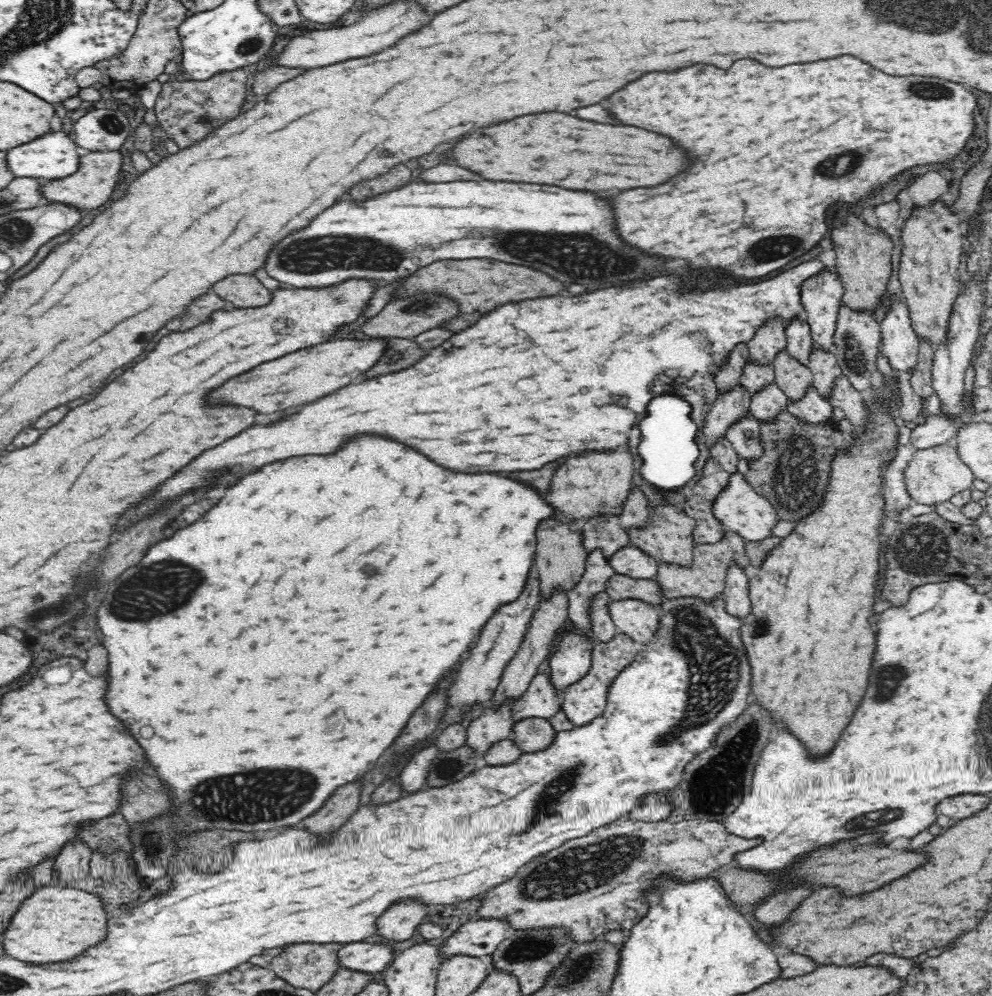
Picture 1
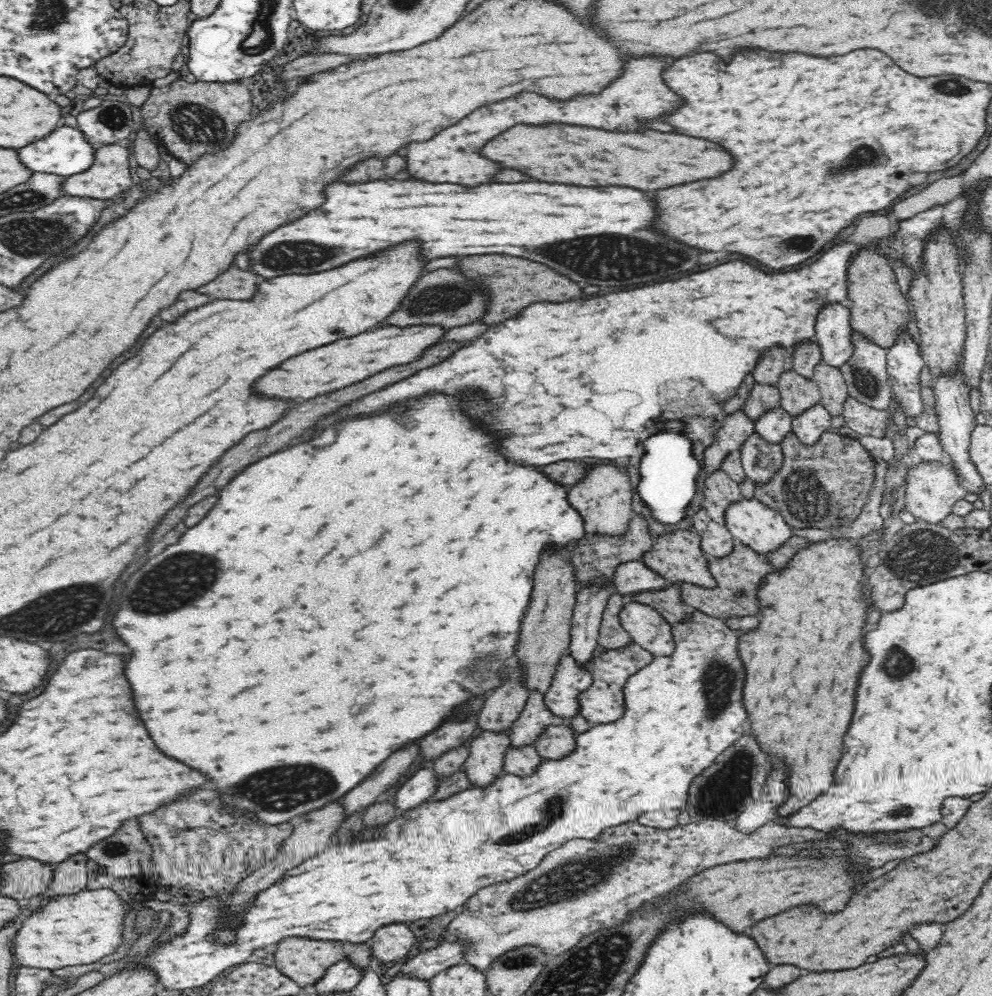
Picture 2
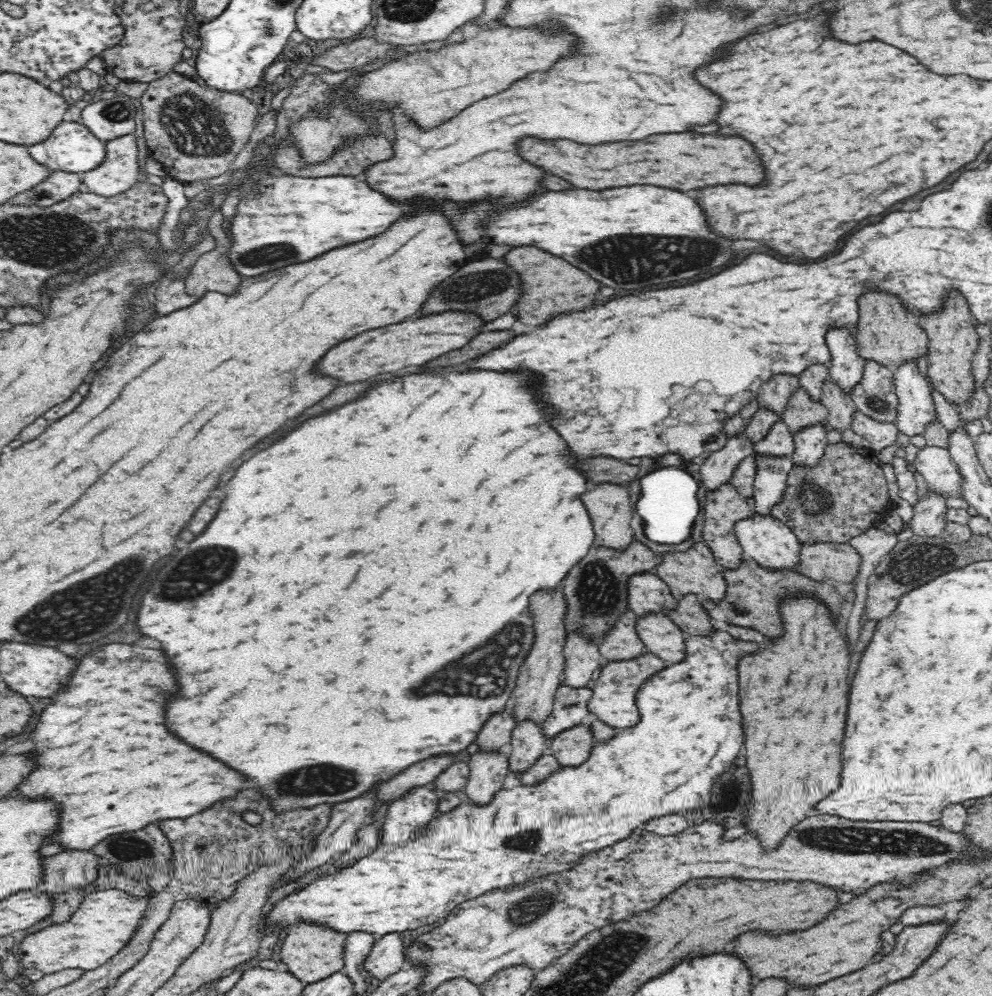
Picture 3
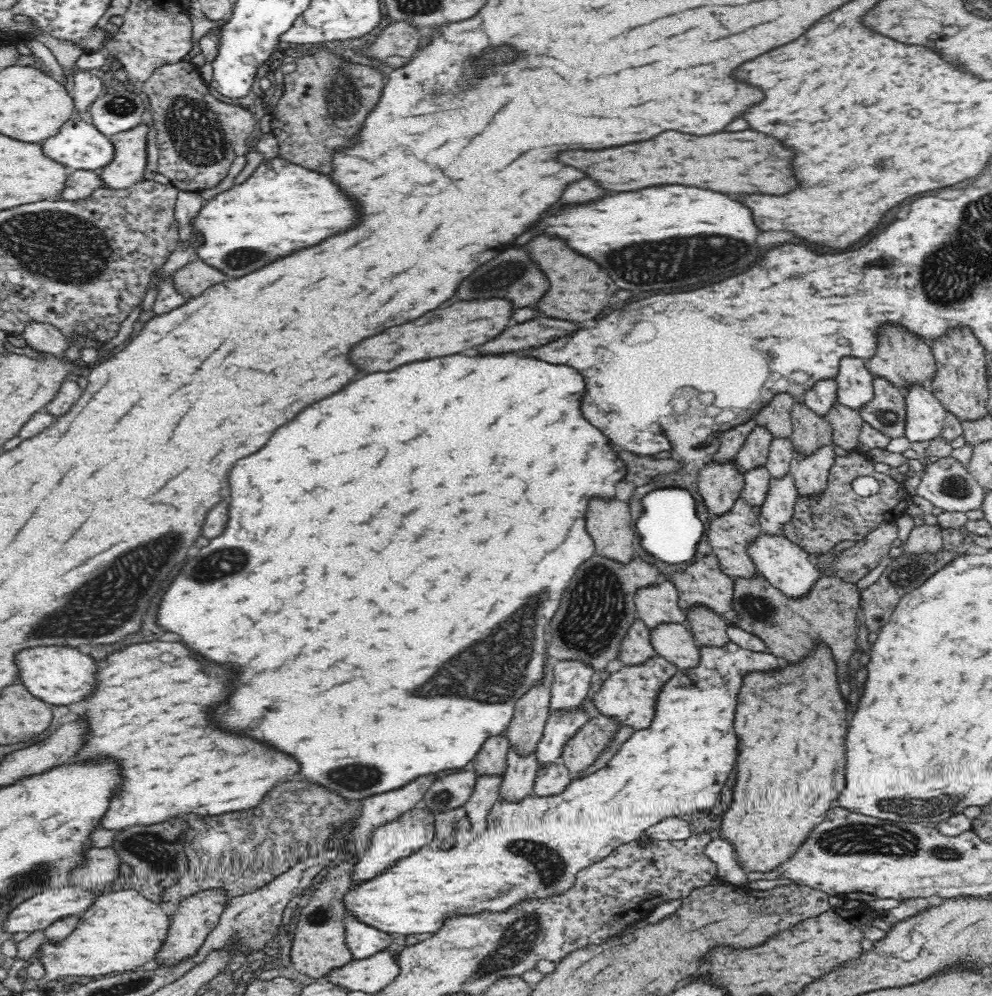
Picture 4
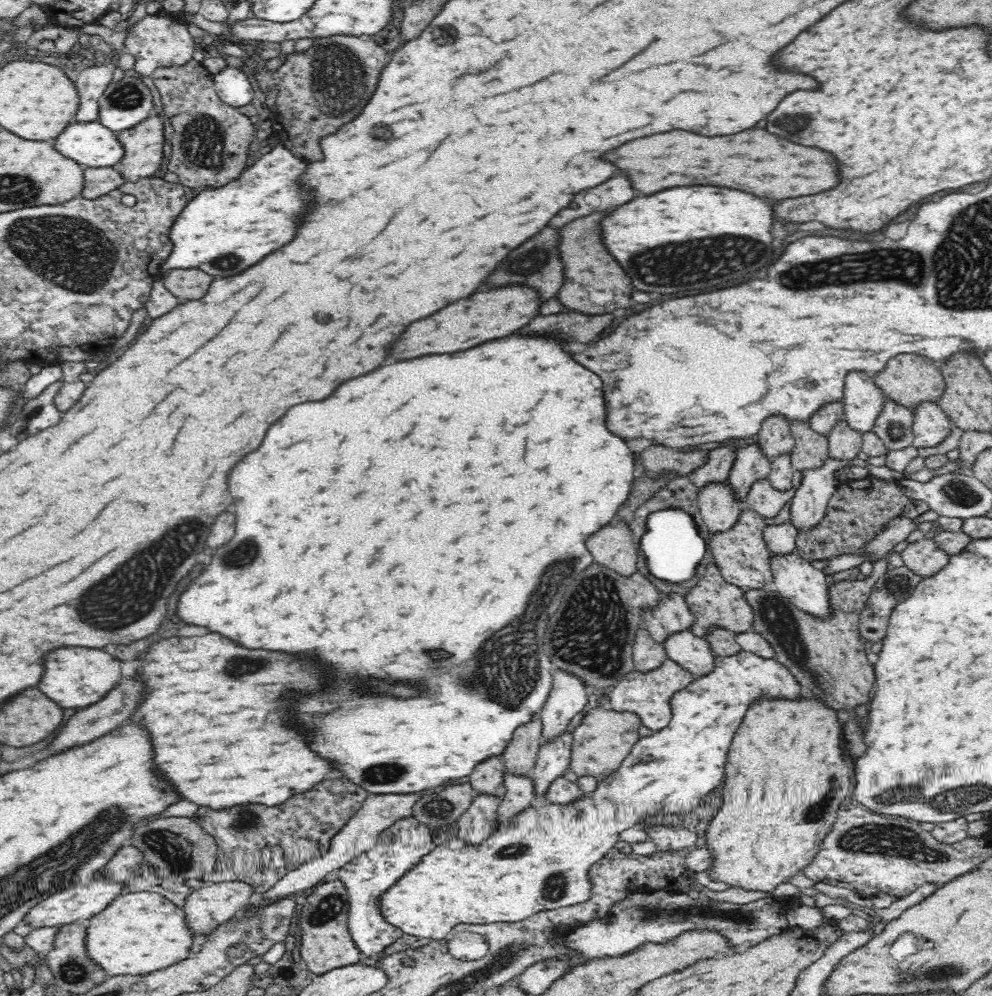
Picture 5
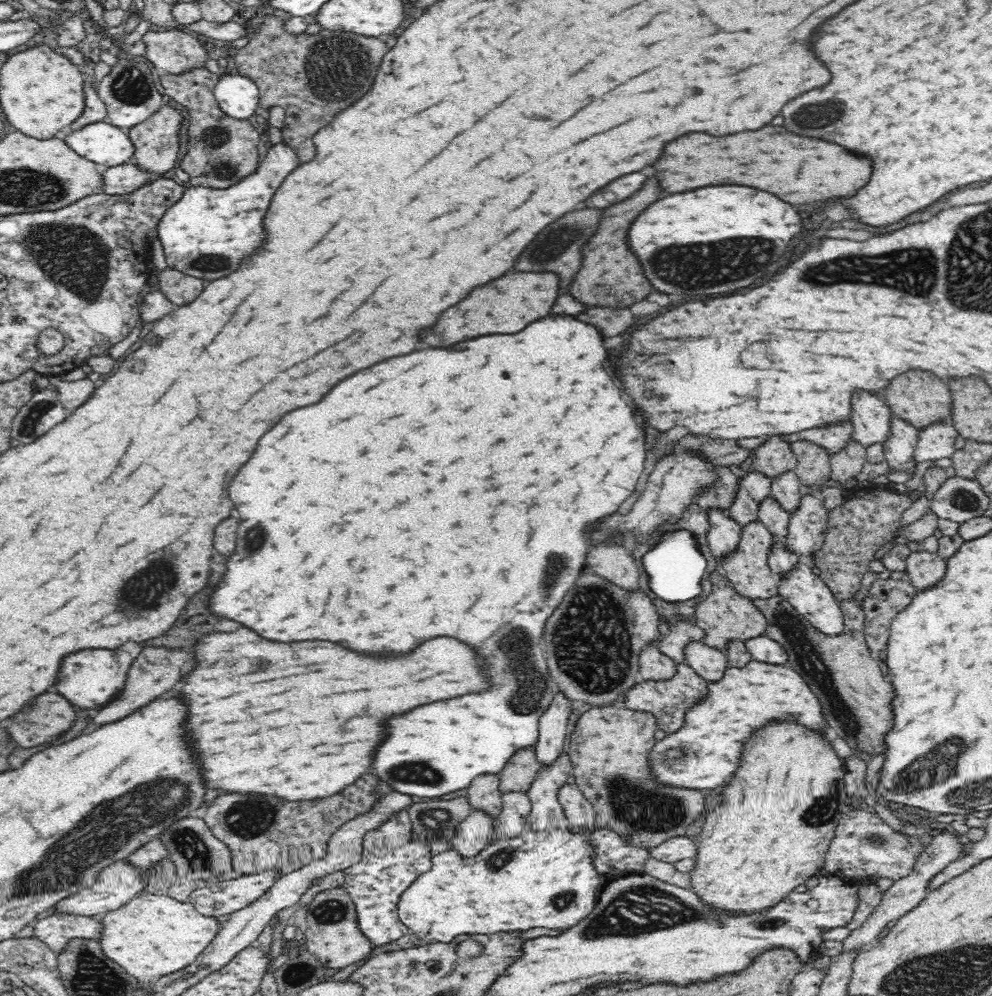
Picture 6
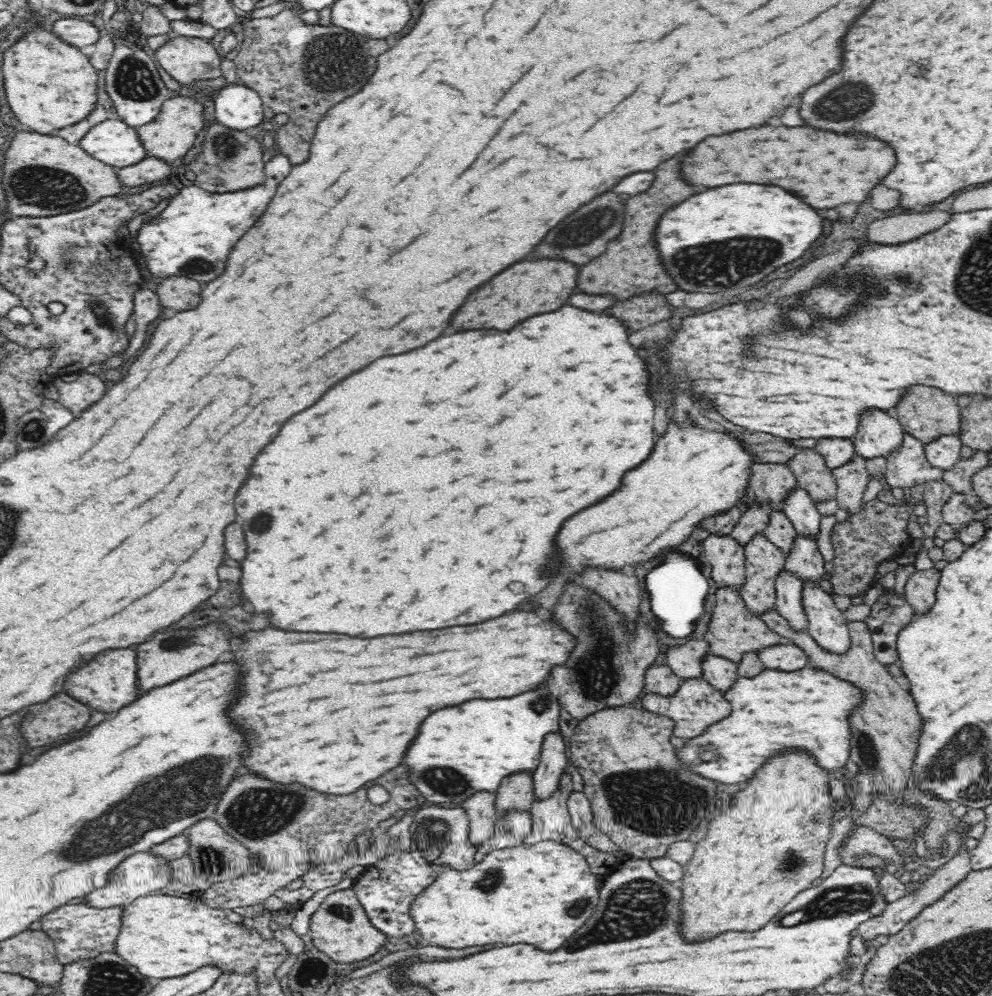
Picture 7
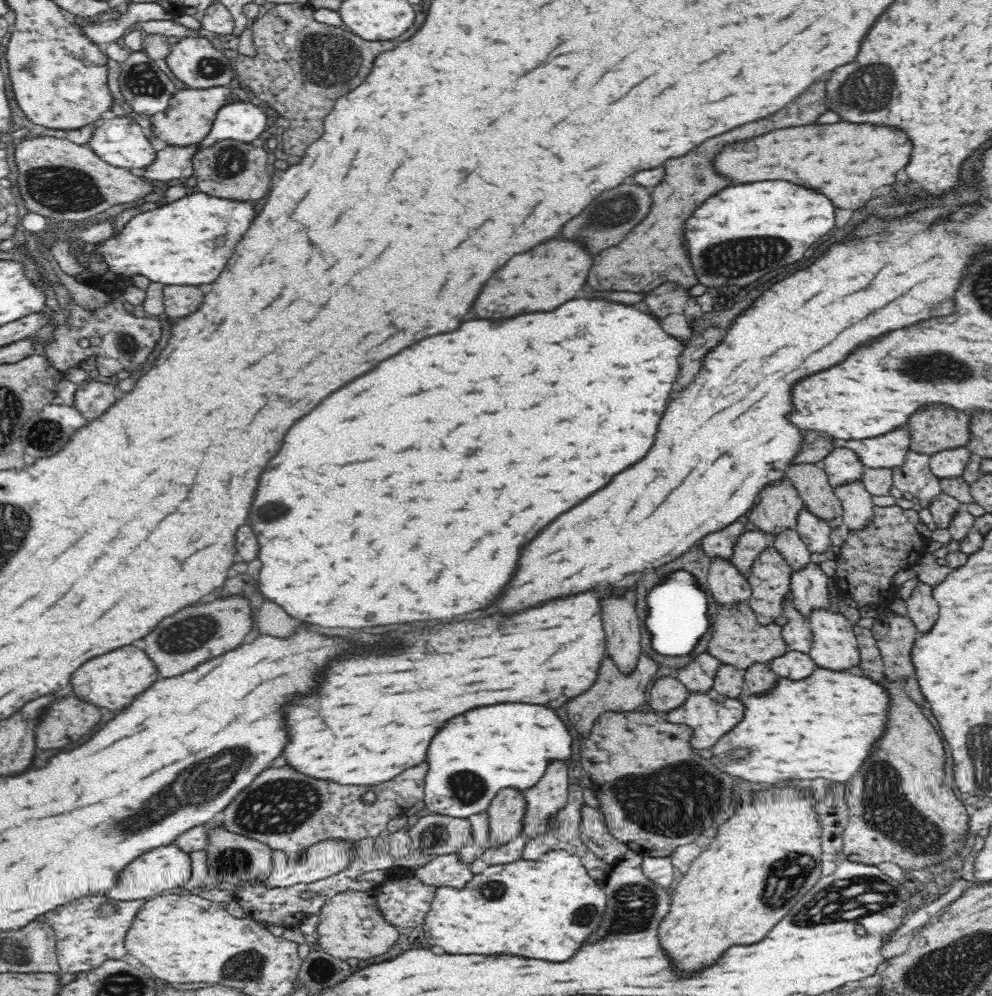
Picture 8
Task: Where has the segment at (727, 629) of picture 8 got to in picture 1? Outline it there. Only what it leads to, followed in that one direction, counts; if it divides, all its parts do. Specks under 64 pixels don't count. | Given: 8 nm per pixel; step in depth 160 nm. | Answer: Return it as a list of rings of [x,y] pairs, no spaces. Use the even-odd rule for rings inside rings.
[[[664,505],[652,507],[654,515],[651,524],[646,528],[632,528],[628,535],[635,548],[640,549],[644,554],[655,558],[665,564],[679,566],[679,568],[690,568],[694,564],[694,519],[686,516],[682,509],[676,506]]]

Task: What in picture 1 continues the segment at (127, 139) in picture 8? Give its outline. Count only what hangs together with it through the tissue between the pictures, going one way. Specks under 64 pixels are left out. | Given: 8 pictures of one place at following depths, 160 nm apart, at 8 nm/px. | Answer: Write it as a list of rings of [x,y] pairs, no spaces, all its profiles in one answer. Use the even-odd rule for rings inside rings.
[[[64,131],[48,132],[8,152],[16,177],[66,178],[80,168],[78,143]]]

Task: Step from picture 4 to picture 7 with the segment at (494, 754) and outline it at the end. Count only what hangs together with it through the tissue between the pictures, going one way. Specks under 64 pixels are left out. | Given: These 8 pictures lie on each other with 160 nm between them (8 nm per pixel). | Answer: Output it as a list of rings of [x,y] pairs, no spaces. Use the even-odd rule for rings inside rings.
[[[478,792],[462,804],[469,818],[469,840],[466,846],[477,848],[494,839],[495,824],[499,819],[494,802],[495,794]]]

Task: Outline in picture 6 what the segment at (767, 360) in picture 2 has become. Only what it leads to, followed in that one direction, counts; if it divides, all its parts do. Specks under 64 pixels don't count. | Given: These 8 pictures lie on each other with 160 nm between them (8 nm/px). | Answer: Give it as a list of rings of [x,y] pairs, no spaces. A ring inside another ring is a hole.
[[[782,435],[770,436],[756,448],[755,456],[748,462],[749,469],[759,472],[771,481],[784,472],[793,472],[797,466],[790,444],[781,439]]]

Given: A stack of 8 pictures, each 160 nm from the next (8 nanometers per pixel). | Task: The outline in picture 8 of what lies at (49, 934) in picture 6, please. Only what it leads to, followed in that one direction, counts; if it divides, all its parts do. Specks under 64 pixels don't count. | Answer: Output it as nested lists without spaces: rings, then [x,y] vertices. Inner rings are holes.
[[[105,894],[88,895],[45,913],[56,938],[55,949],[59,970],[64,974],[80,974],[98,968],[108,960],[122,960],[126,954],[127,933],[133,926],[138,910],[148,900],[113,901]],[[113,905],[114,909],[108,908]]]

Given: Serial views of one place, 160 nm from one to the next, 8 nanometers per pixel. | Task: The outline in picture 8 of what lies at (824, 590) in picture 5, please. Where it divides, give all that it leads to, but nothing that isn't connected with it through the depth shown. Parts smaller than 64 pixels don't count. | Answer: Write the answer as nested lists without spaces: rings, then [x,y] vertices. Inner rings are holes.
[[[814,610],[810,616],[812,648],[809,656],[819,668],[846,672],[861,666],[860,645],[853,625],[840,612]]]

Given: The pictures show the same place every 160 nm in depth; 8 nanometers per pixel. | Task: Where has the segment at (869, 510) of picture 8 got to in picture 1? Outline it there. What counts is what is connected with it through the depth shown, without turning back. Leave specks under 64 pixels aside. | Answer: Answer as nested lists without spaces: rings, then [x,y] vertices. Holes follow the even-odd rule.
[[[814,346],[807,367],[812,371],[813,386],[816,391],[829,402],[832,399],[838,378],[843,376],[835,355]]]

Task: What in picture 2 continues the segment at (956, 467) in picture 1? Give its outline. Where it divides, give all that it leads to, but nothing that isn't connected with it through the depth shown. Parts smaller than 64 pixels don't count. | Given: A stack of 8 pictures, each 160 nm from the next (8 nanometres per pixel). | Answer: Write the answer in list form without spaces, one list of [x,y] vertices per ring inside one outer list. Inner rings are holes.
[[[921,462],[908,471],[904,496],[904,510],[907,517],[914,516],[916,520],[941,526],[951,514],[953,506],[964,499],[967,492],[958,484],[955,474],[951,471],[949,462]]]

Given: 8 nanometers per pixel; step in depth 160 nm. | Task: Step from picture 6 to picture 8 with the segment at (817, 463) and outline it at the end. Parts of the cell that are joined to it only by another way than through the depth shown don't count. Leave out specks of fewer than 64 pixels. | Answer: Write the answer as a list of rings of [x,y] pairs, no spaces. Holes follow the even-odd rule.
[[[792,464],[786,477],[802,499],[805,509],[824,522],[843,518],[841,502],[819,464]]]

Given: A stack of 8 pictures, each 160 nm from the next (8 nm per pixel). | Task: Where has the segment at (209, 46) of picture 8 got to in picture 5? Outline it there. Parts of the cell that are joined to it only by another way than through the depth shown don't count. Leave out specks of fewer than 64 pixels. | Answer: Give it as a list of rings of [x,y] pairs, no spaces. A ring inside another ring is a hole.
[[[164,10],[156,15],[144,16],[129,28],[127,35],[124,52],[134,56],[134,68],[144,77],[150,77],[156,69],[185,66],[193,60],[194,52],[196,52],[196,46],[187,25],[172,21]]]

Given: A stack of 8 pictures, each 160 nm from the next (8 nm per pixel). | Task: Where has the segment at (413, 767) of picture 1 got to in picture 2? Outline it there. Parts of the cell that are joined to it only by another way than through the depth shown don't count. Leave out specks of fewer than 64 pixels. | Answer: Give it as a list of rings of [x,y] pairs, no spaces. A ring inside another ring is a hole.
[[[420,768],[398,789],[394,806],[398,814],[412,812],[422,804],[430,802],[440,786],[440,778],[433,774],[432,768]]]

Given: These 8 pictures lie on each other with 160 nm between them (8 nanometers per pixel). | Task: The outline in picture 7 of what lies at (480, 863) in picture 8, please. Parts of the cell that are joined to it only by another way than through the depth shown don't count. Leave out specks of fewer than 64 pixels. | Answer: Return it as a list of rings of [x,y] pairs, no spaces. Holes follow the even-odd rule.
[[[510,812],[506,816],[499,816],[495,824],[495,837],[479,845],[475,852],[475,863],[482,863],[483,858],[492,851],[506,846],[523,844],[532,826],[530,812]]]

